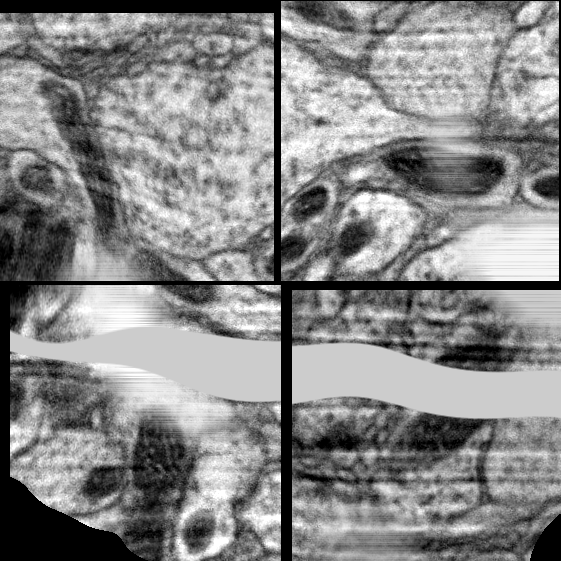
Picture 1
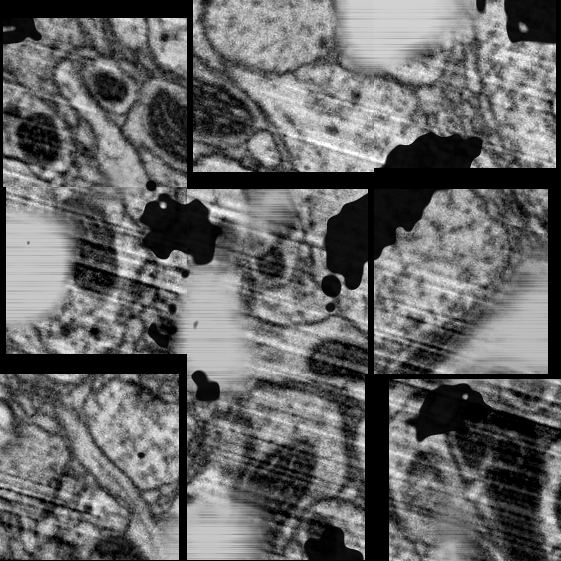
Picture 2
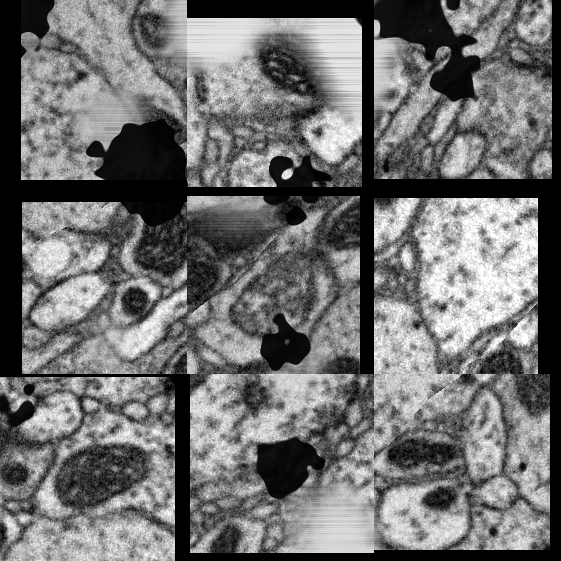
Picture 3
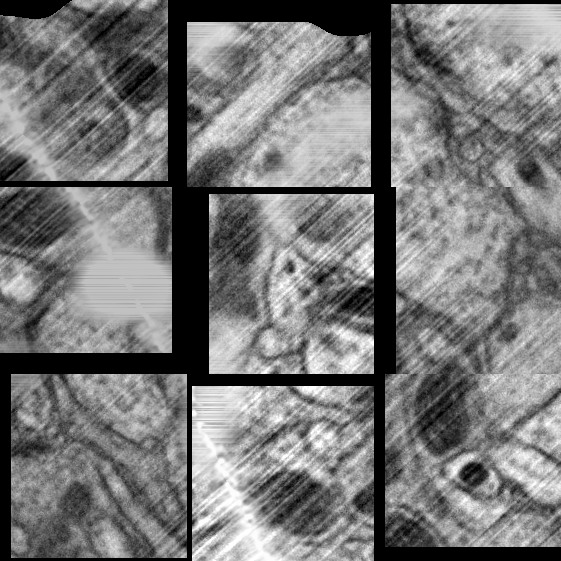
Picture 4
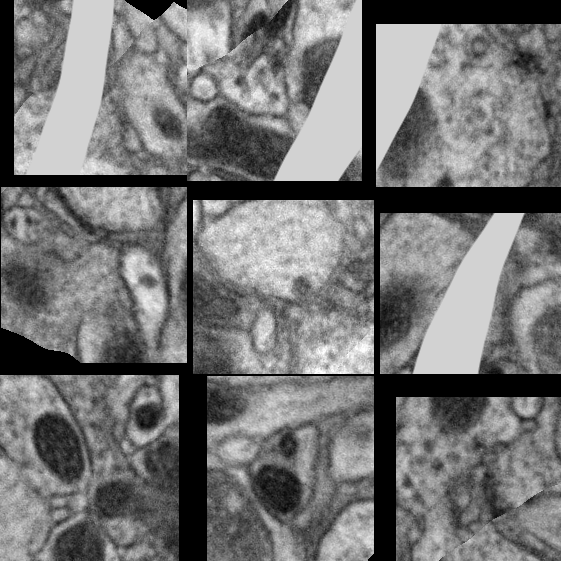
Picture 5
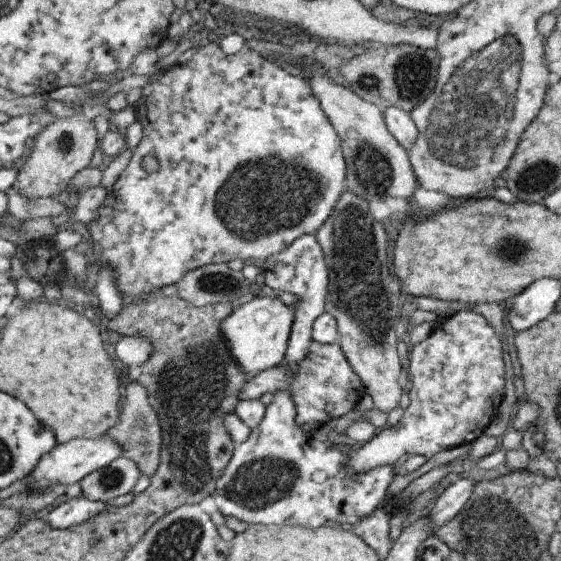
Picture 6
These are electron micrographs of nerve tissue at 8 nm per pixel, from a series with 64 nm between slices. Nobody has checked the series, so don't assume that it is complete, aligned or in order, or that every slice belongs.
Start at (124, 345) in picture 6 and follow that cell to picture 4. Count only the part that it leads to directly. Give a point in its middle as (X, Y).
(433, 345)

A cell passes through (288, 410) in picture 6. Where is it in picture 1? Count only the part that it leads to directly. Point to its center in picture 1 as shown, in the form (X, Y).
(426, 476)

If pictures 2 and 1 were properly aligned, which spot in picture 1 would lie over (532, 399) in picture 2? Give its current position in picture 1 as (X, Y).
(23, 181)

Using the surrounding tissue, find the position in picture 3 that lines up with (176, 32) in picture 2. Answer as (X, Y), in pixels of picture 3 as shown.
(70, 251)

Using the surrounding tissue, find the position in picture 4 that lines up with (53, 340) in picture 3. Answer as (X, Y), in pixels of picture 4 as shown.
(557, 516)

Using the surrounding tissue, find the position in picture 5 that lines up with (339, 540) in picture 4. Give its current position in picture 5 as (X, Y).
(63, 514)

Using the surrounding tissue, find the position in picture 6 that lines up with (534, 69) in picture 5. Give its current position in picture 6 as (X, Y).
(143, 96)

